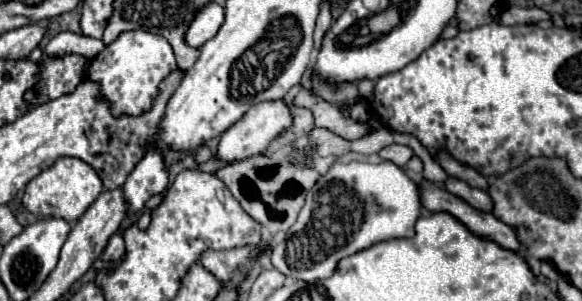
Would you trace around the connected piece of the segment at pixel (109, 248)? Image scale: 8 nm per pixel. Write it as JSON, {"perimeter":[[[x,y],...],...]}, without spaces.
{"perimeter":[[[114,234],[114,236],[110,236],[100,258],[106,262],[118,262],[122,256],[124,256],[124,240],[120,234]]]}

